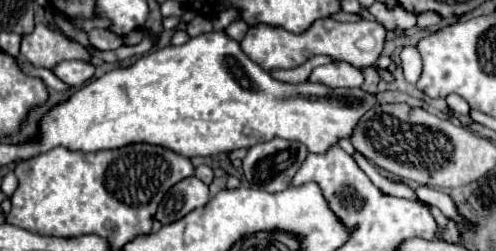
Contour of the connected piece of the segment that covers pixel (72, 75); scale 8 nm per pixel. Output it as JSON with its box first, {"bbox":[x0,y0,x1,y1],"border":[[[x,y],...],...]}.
{"bbox":[51,60,95,86],"border":[[[65,60],[57,64],[51,72],[69,86],[83,86],[95,74],[95,66],[83,60]]]}

